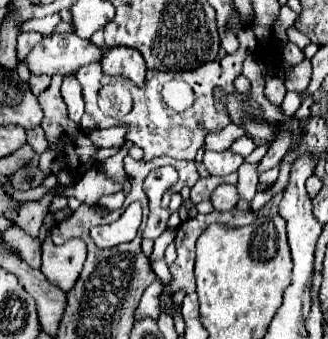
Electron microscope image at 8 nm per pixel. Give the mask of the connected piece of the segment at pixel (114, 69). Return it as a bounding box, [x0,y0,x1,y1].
[99,46,147,86]

